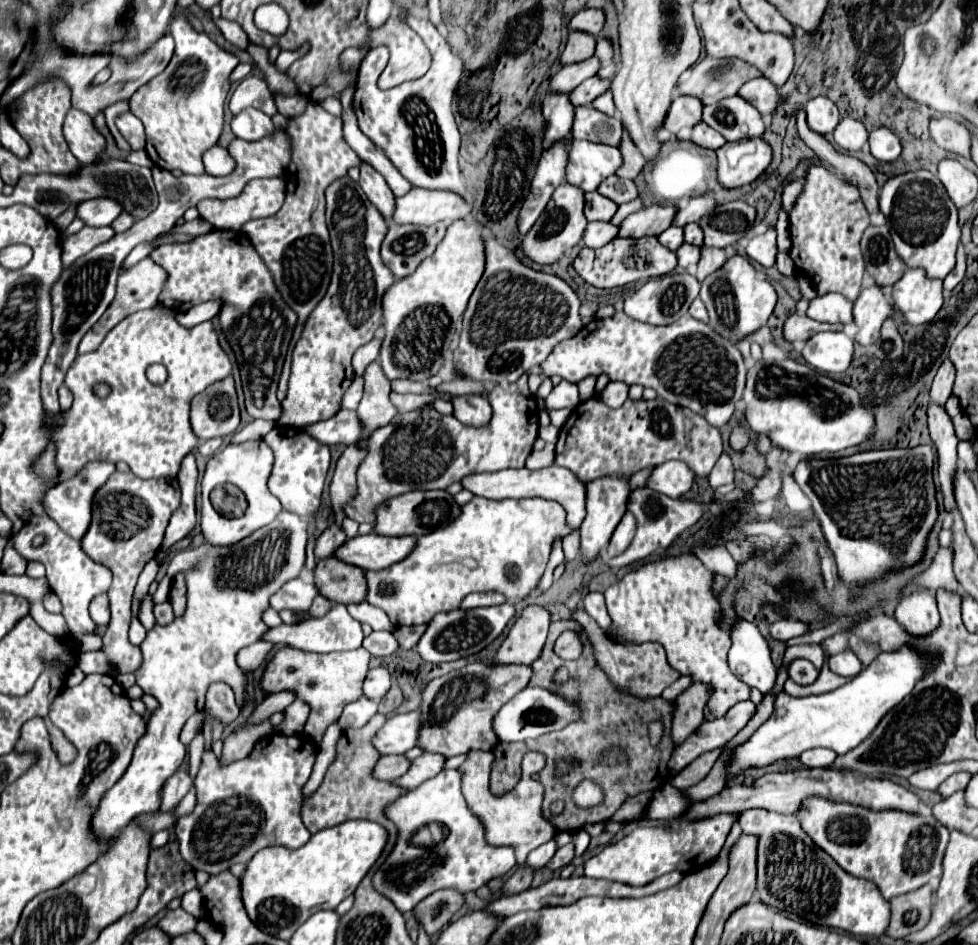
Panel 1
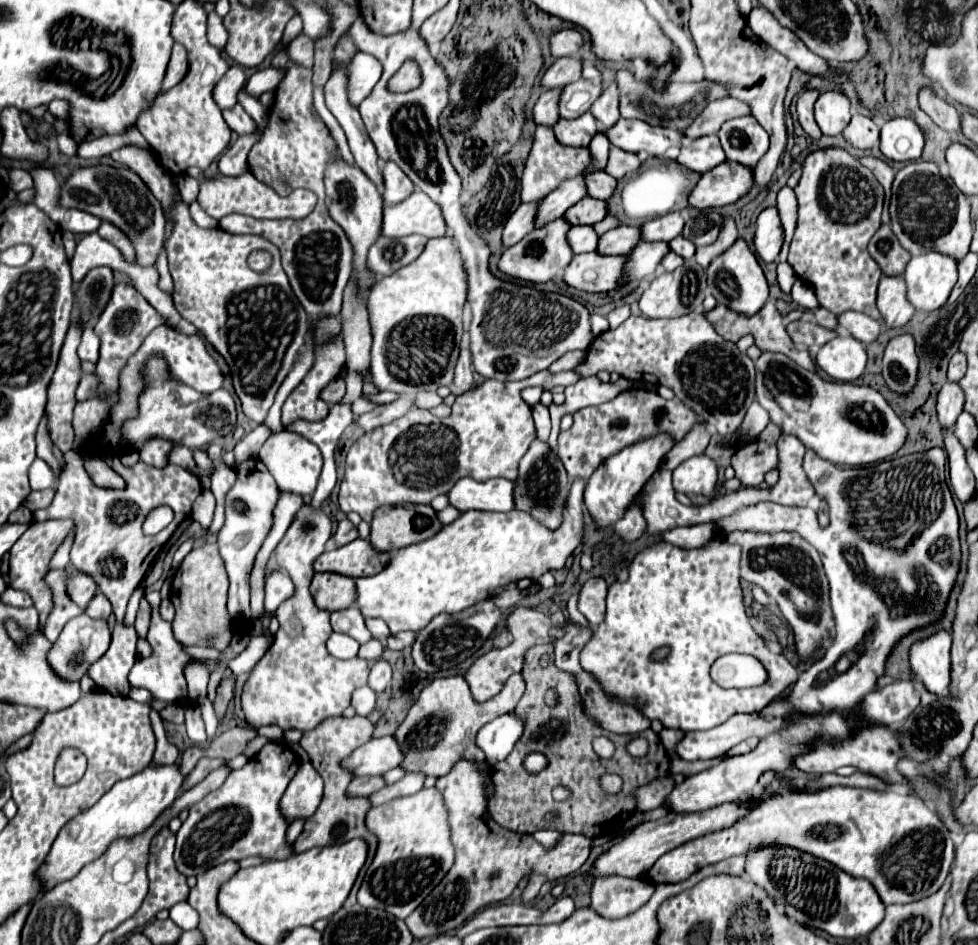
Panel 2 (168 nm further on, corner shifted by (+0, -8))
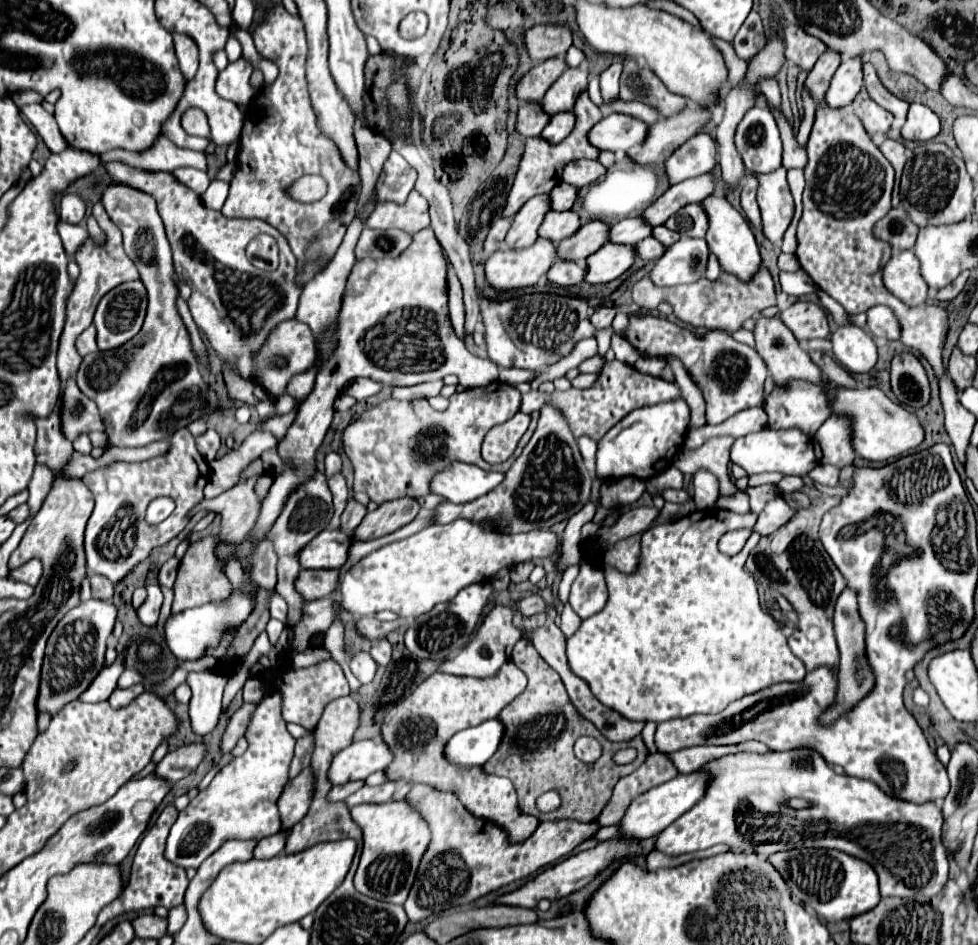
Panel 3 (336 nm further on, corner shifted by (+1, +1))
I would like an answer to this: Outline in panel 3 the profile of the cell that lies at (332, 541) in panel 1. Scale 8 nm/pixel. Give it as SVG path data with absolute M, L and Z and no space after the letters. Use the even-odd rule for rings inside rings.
M349 499L347 507L345 507L343 515L341 515L341 531L347 533L347 535L351 535L353 529L359 525L359 521L365 517L365 513L367 513L365 505L361 505L355 499Z

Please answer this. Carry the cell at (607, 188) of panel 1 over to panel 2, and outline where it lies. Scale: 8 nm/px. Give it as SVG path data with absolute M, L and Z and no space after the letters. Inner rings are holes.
M596 172L586 178L586 186L588 186L588 196L598 198L598 200L608 200L612 198L618 182L606 172Z

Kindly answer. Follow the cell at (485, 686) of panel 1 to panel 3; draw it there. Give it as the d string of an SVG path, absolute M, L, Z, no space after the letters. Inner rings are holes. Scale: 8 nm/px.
M507 661L507 665L503 665L499 673L489 679L457 677L439 671L433 673L411 693L411 697L395 705L395 709L387 713L381 725L381 737L393 751L393 761L389 769L385 769L385 777L389 781L401 779L407 783L425 783L447 791L455 789L469 813L493 821L495 825L505 829L507 841L525 841L525 837L531 837L535 833L539 819L529 817L519 809L513 783L503 777L487 775L481 771L481 767L461 771L443 757L443 747L453 733L479 725L487 719L495 719L505 705L509 705L519 693L523 693L525 687L527 677L513 661Z

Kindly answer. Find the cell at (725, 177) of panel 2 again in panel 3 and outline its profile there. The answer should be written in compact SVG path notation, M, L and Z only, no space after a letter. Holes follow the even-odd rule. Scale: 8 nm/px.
M701 175L695 179L687 179L681 181L679 185L669 187L659 199L655 199L643 213L641 219L647 219L647 223L651 227L655 225L663 225L673 213L677 213L683 205L689 203L699 203L703 201L707 195L711 195L715 191L715 181L713 175Z

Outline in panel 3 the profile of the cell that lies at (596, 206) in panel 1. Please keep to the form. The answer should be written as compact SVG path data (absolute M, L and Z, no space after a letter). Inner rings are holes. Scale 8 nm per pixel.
M565 183L555 185L555 189L549 191L549 199L551 199L551 209L553 211L567 211L573 207L575 199L577 199L577 189Z

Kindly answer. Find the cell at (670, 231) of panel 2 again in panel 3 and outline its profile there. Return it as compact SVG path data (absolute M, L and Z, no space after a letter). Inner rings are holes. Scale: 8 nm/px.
M623 219L611 227L609 243L617 245L633 245L635 241L641 241L645 237L651 237L651 225L647 225L643 219Z

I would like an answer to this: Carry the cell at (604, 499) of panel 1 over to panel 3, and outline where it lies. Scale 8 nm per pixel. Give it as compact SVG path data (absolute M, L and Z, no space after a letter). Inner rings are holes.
M679 395L675 401L663 401L659 405L647 405L631 411L619 425L599 441L597 449L597 475L603 479L615 477L641 477L651 479L673 463L675 453L683 447L689 429L689 405Z

